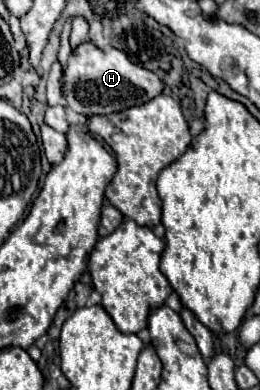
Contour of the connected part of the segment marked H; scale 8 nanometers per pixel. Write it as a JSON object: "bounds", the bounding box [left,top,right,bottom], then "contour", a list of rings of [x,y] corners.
{"bounds":[63,41,163,117],"contour":[[[83,41],[71,51],[67,69],[63,73],[63,99],[67,107],[81,117],[121,113],[129,107],[147,103],[163,93],[163,89],[163,81],[153,71],[131,63],[129,57],[115,47],[103,51],[91,41]]]}

